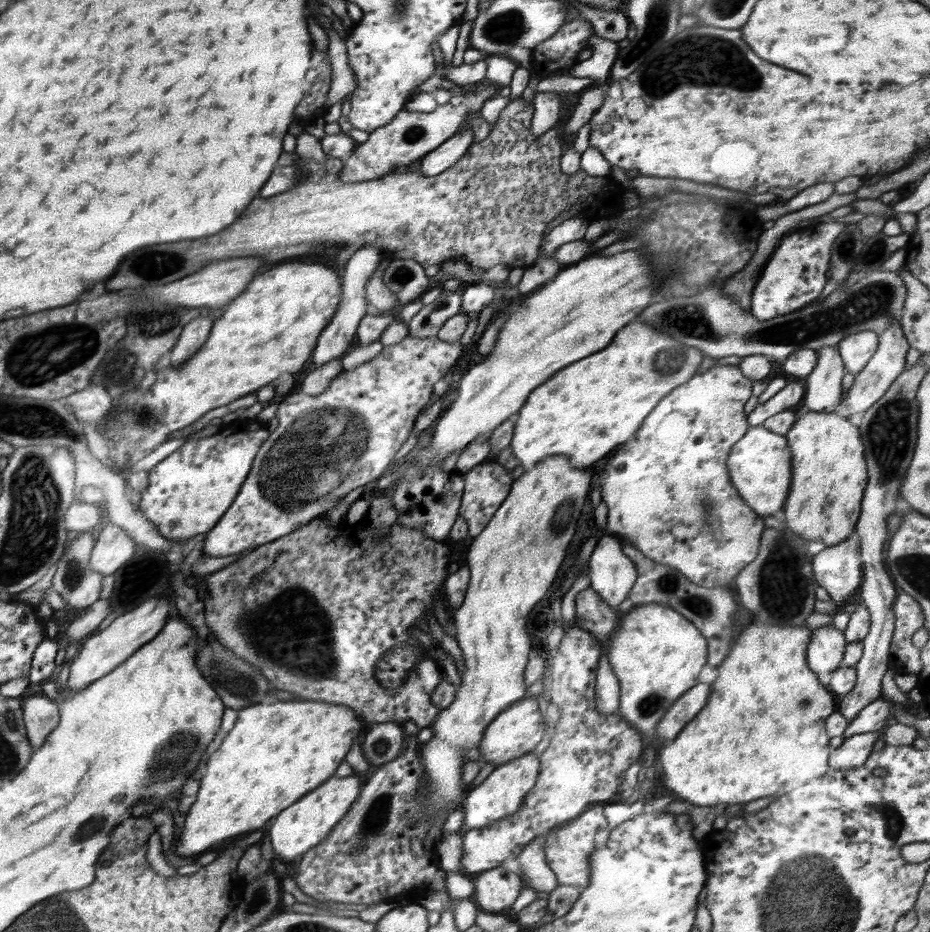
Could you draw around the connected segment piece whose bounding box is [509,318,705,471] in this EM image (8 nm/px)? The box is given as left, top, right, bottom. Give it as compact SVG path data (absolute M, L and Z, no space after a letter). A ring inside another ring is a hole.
M637 318L626 323L608 346L565 366L554 378L549 378L526 398L524 406L519 410L519 417L514 426L511 444L512 454L518 459L524 471L534 468L547 457L562 455L572 468L583 469L594 462L613 454L618 444L627 442L642 426L642 422L654 406L674 388L688 382L700 366L705 355L702 350L686 346L652 326L640 322ZM600 430L606 432L604 438L596 438Z

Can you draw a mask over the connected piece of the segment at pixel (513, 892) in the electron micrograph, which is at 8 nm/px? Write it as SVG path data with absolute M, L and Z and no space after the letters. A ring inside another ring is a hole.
M502 865L480 873L474 883L474 897L479 911L496 914L512 907L522 888L520 875L506 870Z

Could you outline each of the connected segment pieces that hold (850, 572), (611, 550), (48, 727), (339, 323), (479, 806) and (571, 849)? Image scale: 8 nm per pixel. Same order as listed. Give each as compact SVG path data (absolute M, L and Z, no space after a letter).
M850 535L813 556L815 582L828 592L836 606L844 604L862 584L863 566L859 553L858 536Z
M605 533L596 543L588 562L589 586L615 610L628 598L637 579L634 564L622 552L622 543Z
M46 696L29 697L25 703L25 720L29 729L30 745L36 750L60 724L60 706L56 706Z
M362 246L362 249L356 250L350 256L344 267L344 276L342 276L342 297L340 297L340 306L336 314L332 317L332 322L326 326L326 330L320 334L316 342L316 350L312 352L312 362L314 364L324 364L332 359L341 359L346 354L348 346L352 344L358 324L366 313L366 294L364 294L364 285L366 281L378 270L382 260L382 250L374 246Z
M532 752L496 766L488 777L480 785L471 788L463 799L465 819L460 832L463 834L467 830L486 828L494 824L496 820L514 814L522 806L526 794L534 788L538 774L540 774L539 758Z
M592 805L575 819L554 828L544 843L545 859L560 885L572 885L581 889L590 884L590 854L596 849L594 836L607 827L603 806Z

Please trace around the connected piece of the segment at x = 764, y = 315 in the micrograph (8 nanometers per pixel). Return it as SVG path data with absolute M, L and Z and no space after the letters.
M838 222L819 223L790 234L782 240L778 250L761 271L751 296L750 312L758 322L764 322L794 312L822 294L830 278L831 250L834 239L842 233L845 224Z

